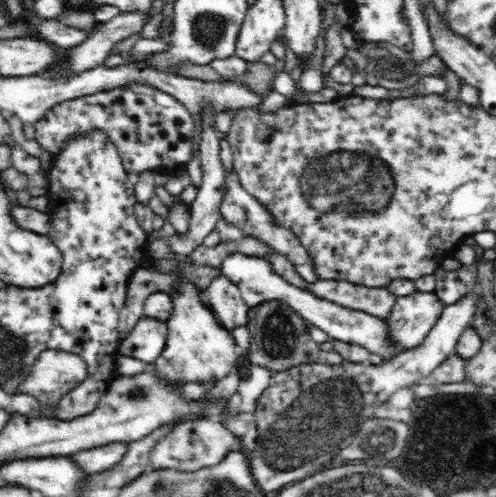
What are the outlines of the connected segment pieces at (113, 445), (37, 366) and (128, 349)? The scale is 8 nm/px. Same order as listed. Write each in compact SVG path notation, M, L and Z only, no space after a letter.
M111 442L96 448L81 450L71 454L71 459L86 473L97 473L118 465L124 456L127 443Z
M44 351L34 362L24 382L24 390L44 406L54 405L72 389L76 389L86 377L87 365L76 354Z
M143 316L134 329L124 338L119 354L142 360L150 366L158 358L167 340L167 324L161 319Z

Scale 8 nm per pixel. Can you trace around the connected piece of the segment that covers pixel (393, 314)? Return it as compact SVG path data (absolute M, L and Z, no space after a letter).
M416 291L410 296L397 297L384 321L400 352L422 345L444 307L434 291Z

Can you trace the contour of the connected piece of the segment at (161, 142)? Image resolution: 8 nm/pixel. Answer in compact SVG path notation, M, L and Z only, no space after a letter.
M132 82L106 91L82 95L55 103L34 124L35 141L54 157L78 137L102 134L118 151L128 176L135 178L145 170L174 172L192 160L194 119L177 98L144 83Z

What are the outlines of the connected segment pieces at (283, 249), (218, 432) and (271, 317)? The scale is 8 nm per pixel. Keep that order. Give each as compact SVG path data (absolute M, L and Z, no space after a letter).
M234 170L226 174L226 182L224 182L224 184L225 193L221 202L221 217L224 217L228 223L234 223L234 225L238 226L238 228L242 230L242 236L252 235L252 237L260 239L262 243L266 243L274 248L272 251L278 251L278 253L288 258L288 260L292 262L292 265L294 265L294 269L298 271L298 274L304 278L304 280L307 280L309 283L316 282L320 278L320 275L317 273L317 269L314 266L313 258L309 255L309 251L306 250L305 246L302 246L298 237L283 226L275 224L271 218L271 214L239 184L238 175Z
M210 418L192 419L174 426L164 438L154 444L154 448L150 450L150 463L152 468L170 468L184 472L204 469L212 471L229 452L241 449L240 437L222 422Z
M269 299L247 310L250 347L248 362L269 368L272 372L288 370L303 363L317 363L323 354L320 344L312 340L305 321L294 309L278 299Z

